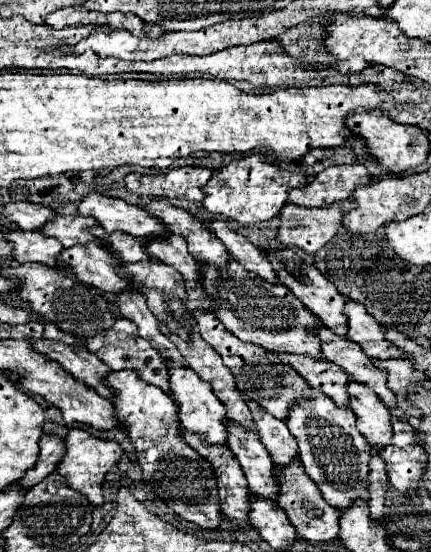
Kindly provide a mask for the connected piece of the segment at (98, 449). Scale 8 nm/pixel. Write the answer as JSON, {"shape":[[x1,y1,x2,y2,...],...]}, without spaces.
{"shape":[[69,430,65,442,67,442,67,452,65,452,63,460,57,466,57,472,67,480,67,484,73,490,77,490,83,496,87,496,87,500,93,506,101,506,103,504,103,492,101,492,103,478,121,460,123,448,117,442,113,442,113,440,95,438,87,430]]}

